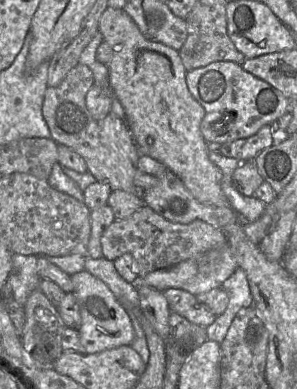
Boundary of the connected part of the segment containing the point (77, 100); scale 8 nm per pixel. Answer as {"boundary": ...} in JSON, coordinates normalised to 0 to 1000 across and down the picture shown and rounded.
{"boundary":[[[269,159],[246,172],[219,203],[189,224],[158,224],[141,270],[141,296],[165,329],[172,357],[195,373],[215,373],[269,398],[293,424],[296,442],[343,470],[357,470],[377,488],[411,488],[478,504],[478,488],[451,476],[461,414],[475,398],[421,308],[370,288],[354,303],[323,308],[290,275],[290,242],[316,216],[313,188]]]}

